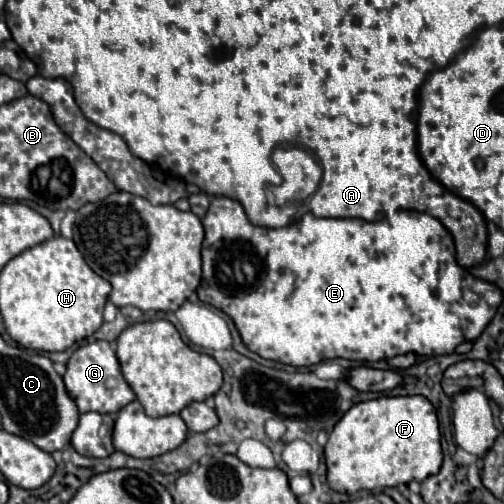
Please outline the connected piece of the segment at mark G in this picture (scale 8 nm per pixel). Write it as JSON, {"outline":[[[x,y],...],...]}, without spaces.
{"outline":[[[96,340],[79,347],[69,363],[67,363],[67,373],[63,375],[65,389],[73,397],[75,405],[79,407],[79,413],[87,411],[97,411],[97,413],[117,413],[121,407],[131,403],[135,399],[135,393],[127,385],[114,346],[104,340]]]}

